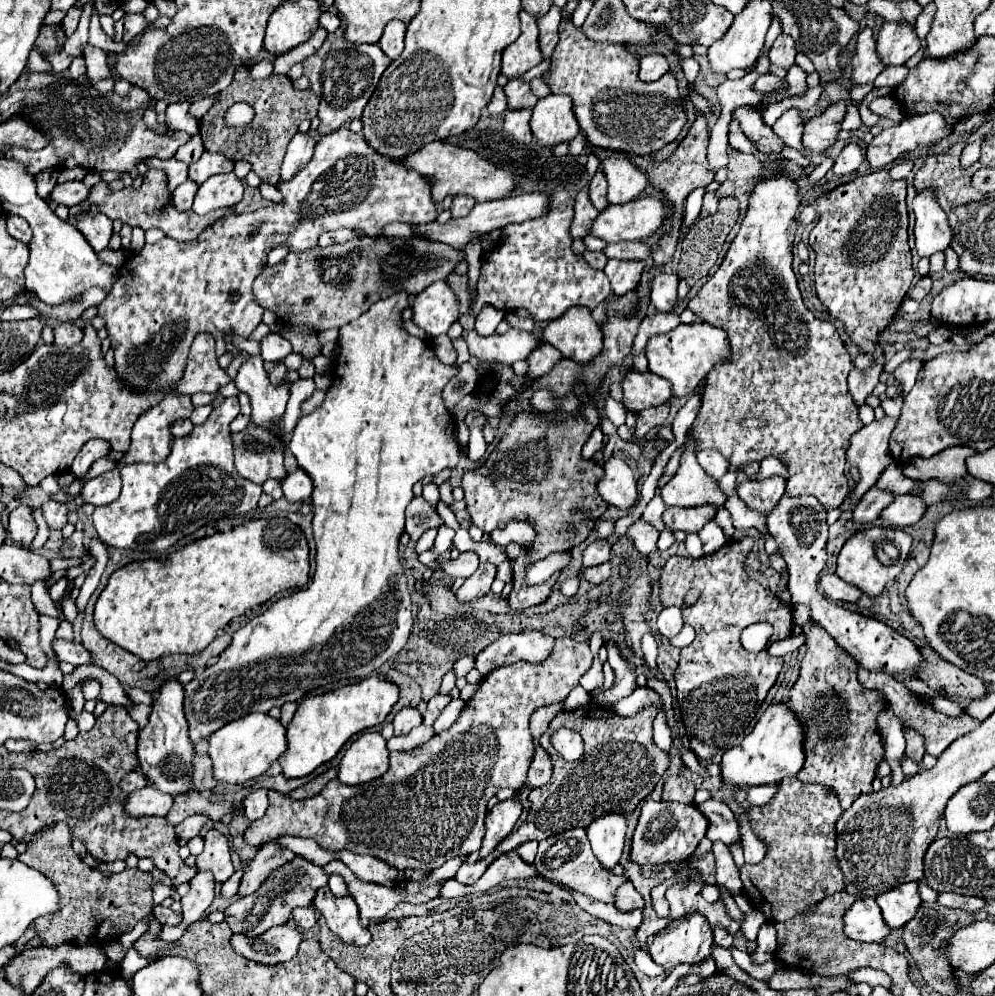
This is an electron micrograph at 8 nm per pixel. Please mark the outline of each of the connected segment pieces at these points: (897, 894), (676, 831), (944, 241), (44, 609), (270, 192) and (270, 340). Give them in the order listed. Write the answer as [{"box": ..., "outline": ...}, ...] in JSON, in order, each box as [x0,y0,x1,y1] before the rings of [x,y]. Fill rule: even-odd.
[{"box":[875,883,921,929],"outline":[[[917,883],[899,885],[887,893],[881,893],[875,901],[881,907],[883,919],[891,929],[903,927],[909,919],[913,919],[921,903],[919,893],[917,893]]]},{"box":[631,801,709,863],"outline":[[[645,801],[641,807],[641,817],[633,833],[631,861],[643,863],[667,863],[685,861],[691,857],[699,841],[705,837],[709,827],[707,817],[695,805],[683,805],[673,801]]]},{"box":[913,189,951,257],"outline":[[[923,189],[917,191],[913,199],[915,213],[915,247],[921,257],[931,257],[937,251],[943,251],[951,243],[951,229],[947,225],[945,211],[937,205],[937,191]]]},{"box":[31,579,63,619],"outline":[[[41,579],[31,585],[31,591],[33,591],[33,605],[35,605],[35,609],[37,609],[41,615],[53,615],[53,617],[57,617],[57,619],[63,619],[63,613],[59,613],[59,611],[55,609],[55,605],[51,603],[51,597],[49,597],[49,593],[47,593],[47,589],[45,589],[45,583],[43,583]]]},{"box":[259,182,283,203],"outline":[[[262,182],[259,186],[259,190],[265,199],[273,203],[280,203],[283,199],[282,194],[276,186]]]},{"box":[261,333,293,363],"outline":[[[269,333],[267,337],[261,339],[261,357],[265,361],[275,363],[275,361],[287,357],[291,351],[293,349],[291,349],[289,341],[285,341],[285,337],[281,337],[279,333]]]}]

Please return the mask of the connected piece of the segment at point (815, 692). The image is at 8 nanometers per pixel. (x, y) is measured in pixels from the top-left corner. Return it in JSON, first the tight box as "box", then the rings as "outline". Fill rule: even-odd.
{"box":[787,605,887,809],"outline":[[[807,605],[793,607],[793,621],[803,627],[807,647],[799,679],[791,687],[791,697],[787,701],[787,707],[801,721],[805,733],[805,765],[797,779],[831,787],[837,793],[841,807],[849,809],[857,797],[873,791],[871,783],[885,755],[877,717],[887,707],[887,697],[877,689],[865,689],[857,681],[857,661],[811,619]]]}

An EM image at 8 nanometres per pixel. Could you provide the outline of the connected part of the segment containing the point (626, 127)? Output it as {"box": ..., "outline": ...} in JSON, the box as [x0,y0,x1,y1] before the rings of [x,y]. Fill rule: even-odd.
{"box":[541,3,687,155],"outline":[[[575,3],[561,9],[559,43],[553,51],[549,69],[541,75],[541,81],[551,89],[551,93],[565,93],[571,97],[573,113],[595,147],[647,155],[671,143],[687,121],[673,73],[665,73],[657,83],[639,81],[637,57],[623,45],[589,41],[581,29],[569,21],[573,9]]]}

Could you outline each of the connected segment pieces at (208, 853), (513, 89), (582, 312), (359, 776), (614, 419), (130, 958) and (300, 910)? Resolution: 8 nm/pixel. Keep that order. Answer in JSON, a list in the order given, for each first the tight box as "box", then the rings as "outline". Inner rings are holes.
[{"box":[197,829,233,883],"outline":[[[209,829],[205,835],[205,849],[197,857],[197,871],[211,871],[217,883],[227,881],[233,875],[229,839],[217,829]]]},{"box":[505,79,537,109],"outline":[[[517,79],[509,81],[505,85],[505,97],[507,97],[507,109],[531,109],[537,103],[537,97],[531,93],[529,83],[521,83]]]},{"box":[543,307,603,363],"outline":[[[569,307],[569,313],[547,323],[543,341],[577,363],[589,363],[603,347],[603,333],[585,307]]]},{"box":[337,731,389,785],"outline":[[[365,731],[345,751],[337,779],[345,785],[361,785],[381,777],[389,767],[389,751],[381,733]]]},{"box":[603,397,627,427],"outline":[[[607,397],[603,407],[605,407],[605,413],[607,413],[609,421],[611,421],[615,427],[625,425],[625,415],[627,415],[627,411],[625,411],[625,407],[623,407],[621,403],[617,403],[613,397]]]},{"box":[119,949,149,979],"outline":[[[129,949],[127,951],[127,955],[123,957],[123,961],[121,961],[121,965],[119,965],[119,973],[123,975],[123,979],[131,979],[143,965],[147,965],[147,961],[149,959],[145,959],[145,957],[141,957],[135,949]]]},{"box":[293,905,317,929],"outline":[[[309,905],[309,907],[297,907],[293,911],[293,917],[295,917],[295,925],[299,929],[311,929],[315,923],[317,923],[317,917],[315,917],[315,909]]]}]

